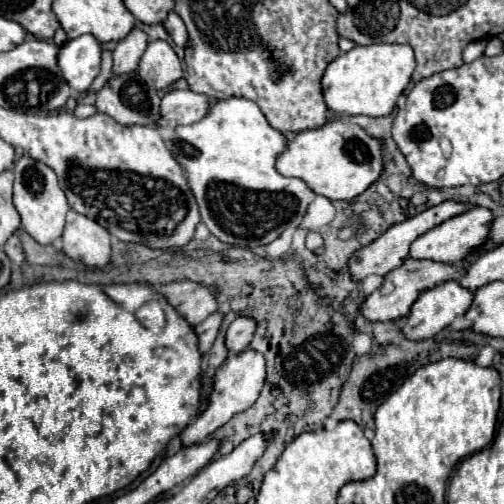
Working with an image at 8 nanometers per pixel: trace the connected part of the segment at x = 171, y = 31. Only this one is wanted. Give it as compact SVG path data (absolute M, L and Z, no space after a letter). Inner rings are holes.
M170 13L170 15L168 15L168 19L164 21L164 29L168 31L168 35L172 37L172 41L174 41L178 47L184 47L184 45L186 45L188 33L186 33L184 21L182 21L176 13Z

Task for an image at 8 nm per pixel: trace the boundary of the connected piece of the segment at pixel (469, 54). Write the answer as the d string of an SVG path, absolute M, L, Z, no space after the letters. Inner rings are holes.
M472 41L466 49L464 49L464 53L462 53L462 59L464 59L464 63L472 63L474 59L478 59L482 53L484 53L484 41Z

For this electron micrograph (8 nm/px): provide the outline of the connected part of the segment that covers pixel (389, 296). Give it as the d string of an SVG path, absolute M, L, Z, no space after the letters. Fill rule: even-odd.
M406 259L396 271L390 271L384 277L382 287L378 287L374 293L370 293L364 299L364 307L360 307L360 311L364 311L364 317L372 323L376 321L394 321L398 317L406 317L410 311L410 305L420 297L420 293L446 283L450 279L460 279L466 273L464 267L456 267L456 265L444 265L444 263L436 263L436 261L418 261L418 259Z

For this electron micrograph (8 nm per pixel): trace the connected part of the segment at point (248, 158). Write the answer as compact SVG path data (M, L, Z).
M242 97L214 101L210 113L200 123L176 127L174 141L176 149L172 155L186 171L190 189L194 191L194 197L200 207L202 223L222 243L252 249L274 241L288 227L296 229L302 225L306 209L314 201L316 193L308 191L308 185L302 179L284 177L276 171L276 159L286 151L288 139L282 131L270 127L264 113L254 101Z

